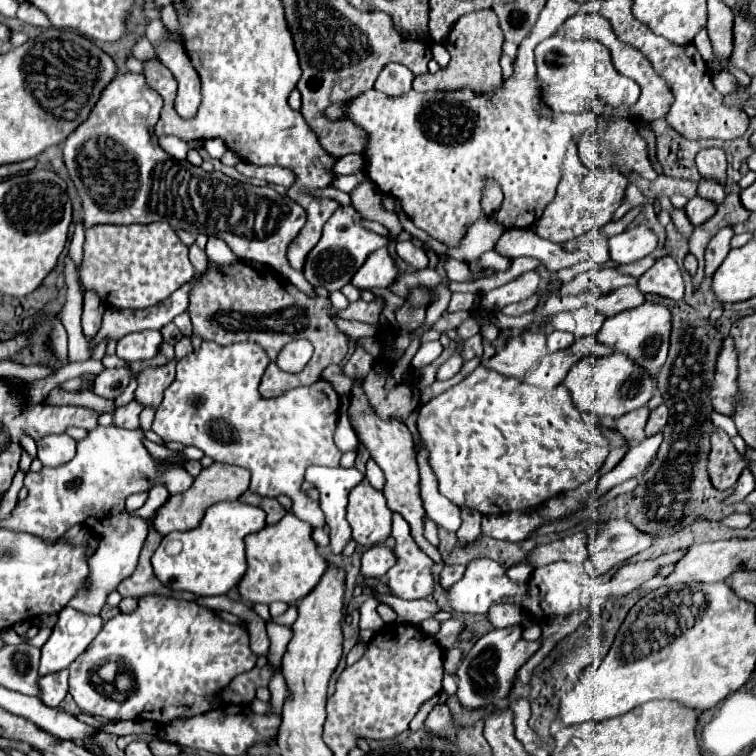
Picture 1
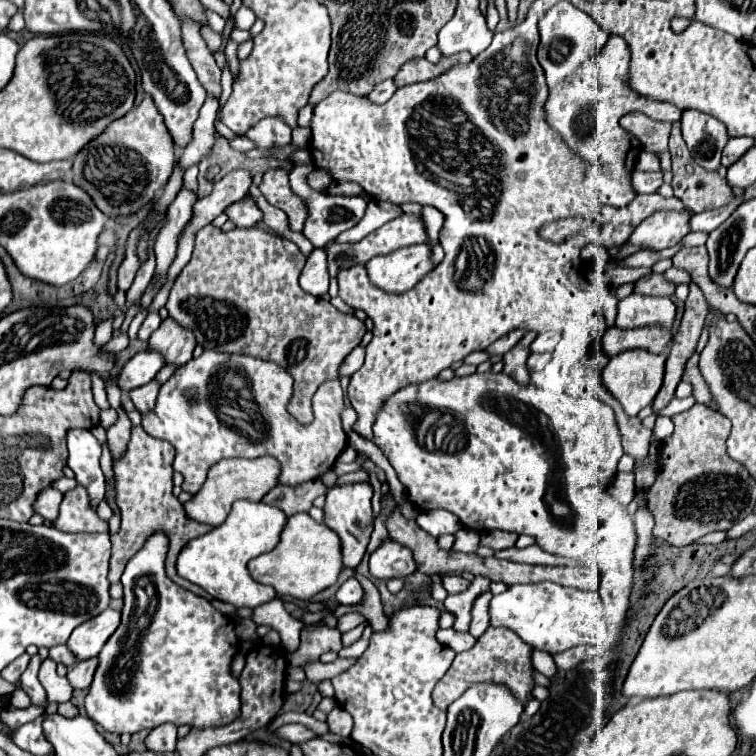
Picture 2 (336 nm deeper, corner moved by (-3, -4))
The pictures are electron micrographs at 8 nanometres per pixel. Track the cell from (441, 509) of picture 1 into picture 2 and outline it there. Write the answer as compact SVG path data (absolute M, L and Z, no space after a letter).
M385 538L383 544L375 552L371 552L369 572L371 576L384 580L407 578L415 572L411 550L407 550L393 538Z

